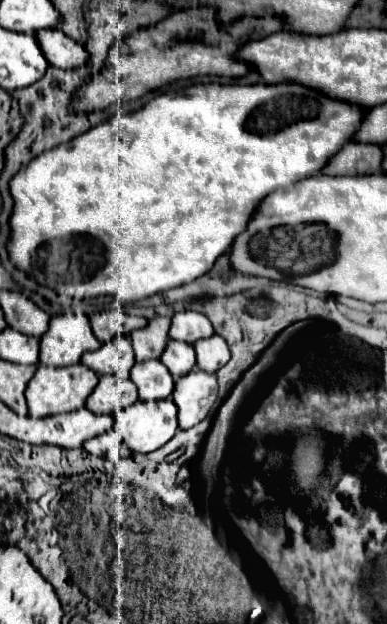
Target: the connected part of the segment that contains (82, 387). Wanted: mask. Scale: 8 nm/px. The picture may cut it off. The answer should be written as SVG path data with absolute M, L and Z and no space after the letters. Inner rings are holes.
M41 364L37 368L35 376L31 378L31 382L27 386L27 392L25 392L27 406L29 406L29 416L45 418L45 416L61 414L61 412L79 410L79 408L85 406L85 400L93 392L97 382L99 382L97 374L83 364L67 366L67 368L47 368L45 364Z

